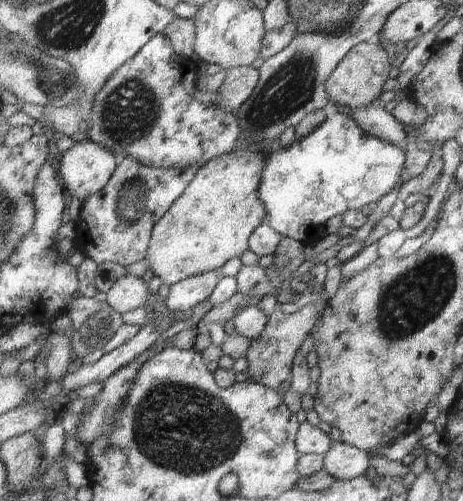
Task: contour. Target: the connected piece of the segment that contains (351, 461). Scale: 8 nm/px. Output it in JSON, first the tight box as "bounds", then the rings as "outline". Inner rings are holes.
{"bounds":[324,441,371,480],"outline":[[[333,441],[332,447],[325,453],[324,471],[336,480],[351,480],[363,476],[370,467],[371,457],[348,442]]]}

